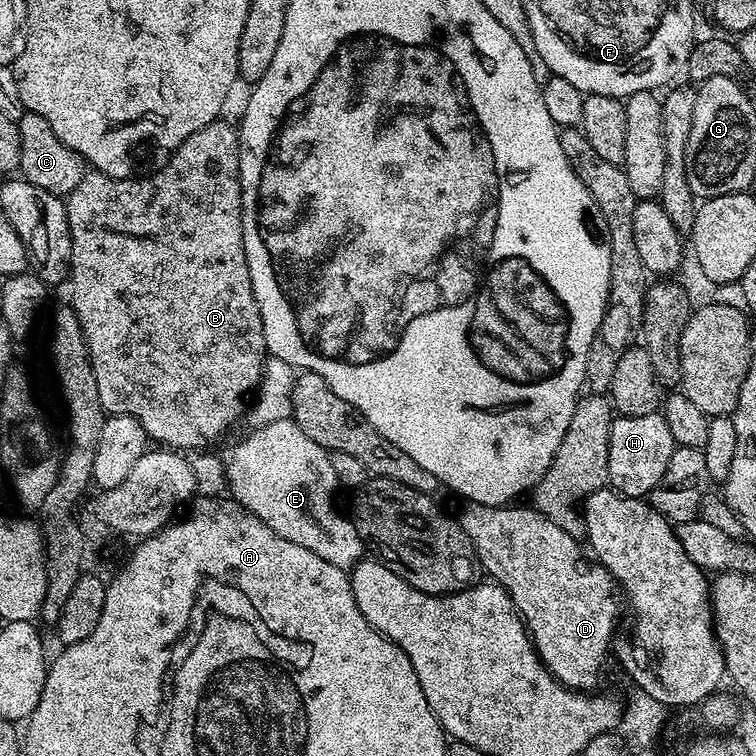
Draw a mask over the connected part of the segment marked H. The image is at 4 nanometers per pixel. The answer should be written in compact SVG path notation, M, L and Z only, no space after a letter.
M659 411L637 416L617 415L610 426L608 484L621 496L647 497L662 482L670 454L678 447L667 420Z

